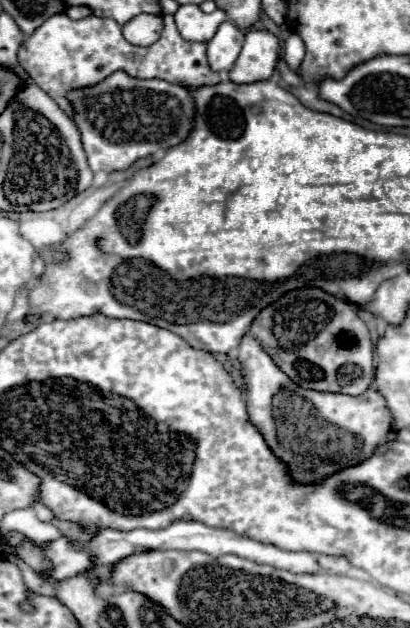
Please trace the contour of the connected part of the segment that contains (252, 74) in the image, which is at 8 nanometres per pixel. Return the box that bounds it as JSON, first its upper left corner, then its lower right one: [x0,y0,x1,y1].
[229,29,279,85]

